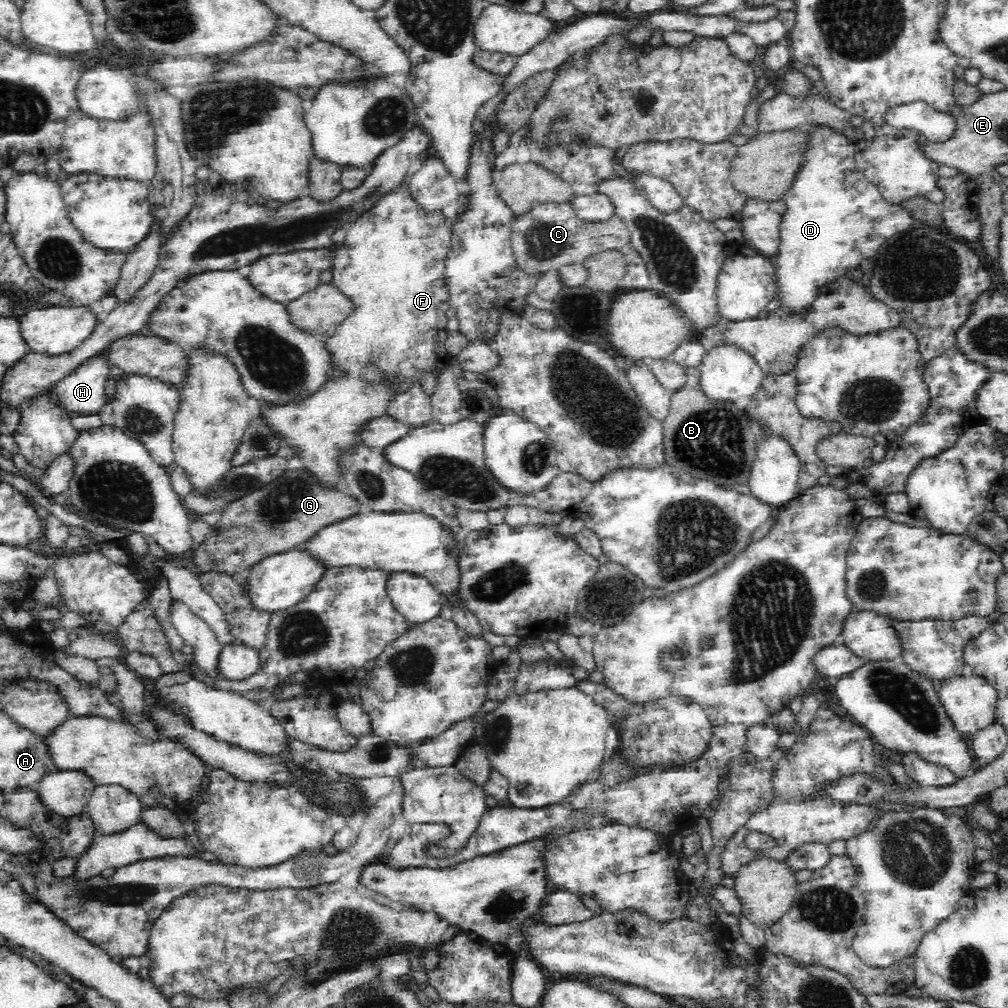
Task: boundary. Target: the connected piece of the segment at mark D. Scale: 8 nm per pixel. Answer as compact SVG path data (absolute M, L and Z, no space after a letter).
M809 128L813 144L808 160L802 166L794 186L784 196L788 210L783 214L780 228L780 245L773 261L775 264L775 296L778 306L790 318L808 316L819 292L830 282L836 281L851 270L856 270L862 259L876 258L881 249L897 234L906 231L916 223L908 210L901 204L884 199L878 185L868 180L856 168L854 143L843 134L831 128Z

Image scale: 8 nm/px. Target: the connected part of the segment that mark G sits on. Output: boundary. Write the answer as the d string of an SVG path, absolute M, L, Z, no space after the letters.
M286 467L278 478L228 504L221 519L202 542L183 557L198 574L225 572L234 576L249 572L267 556L301 546L330 524L350 518L365 509L358 497L340 485L327 485L308 467Z

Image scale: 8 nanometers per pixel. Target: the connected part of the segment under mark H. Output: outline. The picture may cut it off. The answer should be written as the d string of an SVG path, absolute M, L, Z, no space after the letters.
M96 356L78 366L66 378L55 384L58 404L76 416L90 416L106 404L106 386L109 362Z

